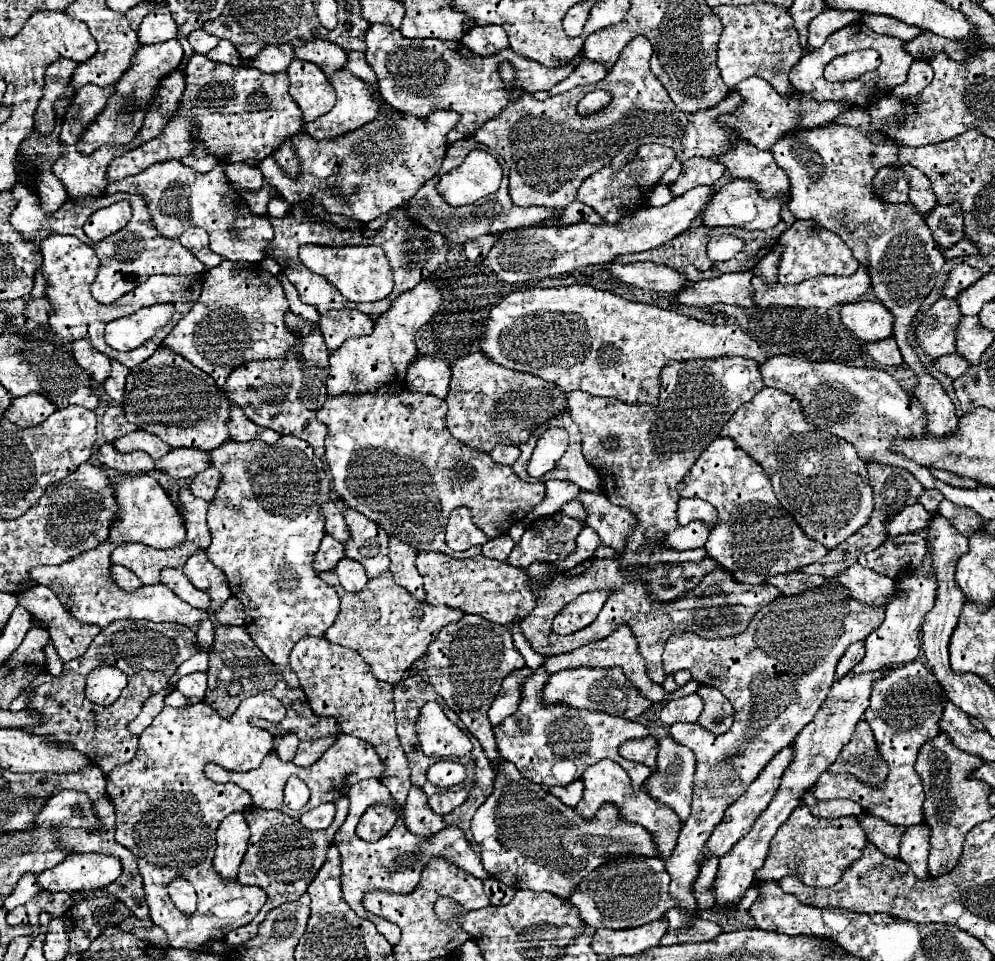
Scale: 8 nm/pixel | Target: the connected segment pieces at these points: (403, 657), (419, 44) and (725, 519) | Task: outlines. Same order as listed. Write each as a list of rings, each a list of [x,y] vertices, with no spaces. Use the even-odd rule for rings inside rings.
[[[324,571],[320,573],[320,579],[332,585],[340,597],[340,613],[324,637],[330,643],[338,643],[360,653],[360,657],[368,663],[372,675],[392,685],[396,685],[412,667],[412,663],[424,655],[444,625],[454,623],[464,615],[444,605],[432,607],[428,603],[412,599],[404,587],[394,583],[390,571],[370,579],[360,593],[344,591],[338,583],[336,571]]]
[[[370,25],[366,29],[364,41],[368,45],[366,61],[374,69],[380,83],[380,95],[390,107],[394,107],[400,113],[414,115],[422,121],[426,121],[426,117],[438,109],[452,109],[462,115],[456,129],[452,129],[452,133],[446,135],[450,145],[458,139],[470,137],[488,119],[498,117],[504,111],[504,105],[508,105],[504,83],[500,81],[496,71],[500,61],[506,59],[512,61],[512,65],[516,65],[518,71],[514,87],[520,87],[528,93],[540,89],[550,91],[556,83],[564,81],[574,71],[570,64],[548,69],[538,61],[520,57],[520,53],[512,49],[504,49],[502,53],[494,53],[490,57],[480,57],[472,53],[468,47],[464,47],[460,41],[406,39],[398,29],[392,29],[388,25]]]
[[[716,437],[702,451],[702,457],[698,457],[694,467],[680,481],[678,493],[680,493],[680,497],[704,499],[716,507],[718,523],[712,527],[712,531],[708,535],[706,551],[714,561],[722,563],[724,569],[732,571],[732,575],[738,581],[758,585],[758,583],[764,583],[772,573],[796,571],[796,569],[800,569],[800,565],[820,561],[828,553],[828,549],[820,541],[810,539],[802,531],[802,527],[794,521],[794,517],[784,507],[780,507],[780,503],[772,491],[770,477],[764,471],[764,467],[760,467],[758,461],[754,461],[748,453],[744,453],[744,449],[738,449],[730,437]]]

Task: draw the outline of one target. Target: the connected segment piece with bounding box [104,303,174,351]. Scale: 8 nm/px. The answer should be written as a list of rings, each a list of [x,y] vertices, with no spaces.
[[[168,303],[144,307],[128,317],[108,323],[104,339],[116,351],[136,349],[140,343],[150,339],[160,327],[164,327],[172,315],[174,315],[174,305]]]

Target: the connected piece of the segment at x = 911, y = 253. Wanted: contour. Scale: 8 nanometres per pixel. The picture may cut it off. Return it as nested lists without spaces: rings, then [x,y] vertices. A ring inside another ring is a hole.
[[[830,123],[812,131],[798,131],[794,135],[786,135],[780,139],[770,151],[778,167],[788,173],[790,179],[790,195],[792,201],[788,209],[796,219],[812,219],[820,223],[824,229],[838,233],[844,243],[852,249],[854,257],[868,265],[872,277],[874,295],[890,309],[894,315],[894,339],[900,347],[904,363],[916,373],[918,385],[912,395],[924,405],[928,415],[926,433],[932,435],[948,435],[956,429],[958,417],[950,397],[944,393],[940,381],[936,381],[912,345],[908,343],[908,333],[914,315],[922,301],[930,295],[936,285],[938,273],[944,265],[944,255],[936,245],[932,231],[928,229],[924,215],[914,211],[912,203],[892,205],[874,197],[870,189],[870,179],[876,175],[880,167],[896,163],[896,149],[900,143],[886,141],[880,145],[870,143],[866,135],[860,131]]]

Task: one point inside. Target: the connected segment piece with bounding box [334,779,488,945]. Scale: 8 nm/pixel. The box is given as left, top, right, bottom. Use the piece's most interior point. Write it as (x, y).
(395, 864)

